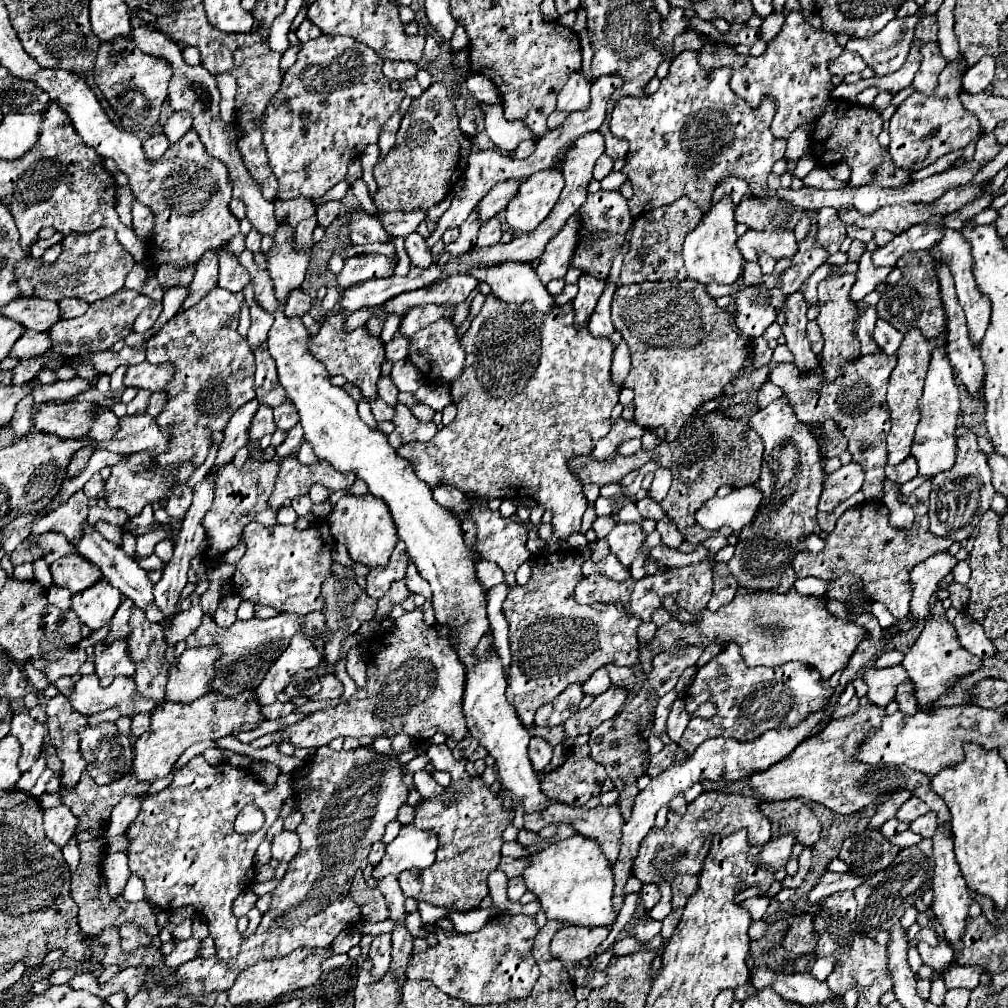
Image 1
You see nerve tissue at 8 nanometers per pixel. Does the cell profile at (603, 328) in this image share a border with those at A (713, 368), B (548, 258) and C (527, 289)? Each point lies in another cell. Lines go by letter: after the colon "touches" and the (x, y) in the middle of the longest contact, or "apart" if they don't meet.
A: touches (610, 308)
B: apart
C: apart

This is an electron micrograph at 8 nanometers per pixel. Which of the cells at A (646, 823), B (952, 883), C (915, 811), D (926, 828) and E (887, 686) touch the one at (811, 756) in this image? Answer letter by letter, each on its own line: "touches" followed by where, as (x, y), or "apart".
A: touches (777, 762)
B: touches (944, 824)
C: touches (922, 800)
D: touches (936, 814)
E: touches (874, 704)

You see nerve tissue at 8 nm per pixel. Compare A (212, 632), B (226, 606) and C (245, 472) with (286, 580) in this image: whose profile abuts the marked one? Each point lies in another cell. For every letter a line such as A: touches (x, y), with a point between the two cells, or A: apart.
A: touches (301, 614)
B: touches (237, 593)
C: touches (259, 523)

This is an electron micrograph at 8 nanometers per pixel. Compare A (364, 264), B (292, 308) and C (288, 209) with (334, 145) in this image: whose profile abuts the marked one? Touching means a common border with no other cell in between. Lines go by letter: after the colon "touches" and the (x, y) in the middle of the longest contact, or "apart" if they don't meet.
A: apart
B: apart
C: touches (295, 198)

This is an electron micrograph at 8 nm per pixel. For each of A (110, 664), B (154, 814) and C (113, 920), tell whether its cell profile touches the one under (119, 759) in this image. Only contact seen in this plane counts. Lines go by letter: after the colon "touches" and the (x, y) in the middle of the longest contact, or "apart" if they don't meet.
A: apart
B: apart
C: touches (106, 783)

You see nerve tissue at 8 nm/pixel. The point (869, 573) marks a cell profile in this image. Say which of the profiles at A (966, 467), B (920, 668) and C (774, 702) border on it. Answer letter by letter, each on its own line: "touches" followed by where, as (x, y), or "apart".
A: touches (929, 518)
B: apart
C: apart

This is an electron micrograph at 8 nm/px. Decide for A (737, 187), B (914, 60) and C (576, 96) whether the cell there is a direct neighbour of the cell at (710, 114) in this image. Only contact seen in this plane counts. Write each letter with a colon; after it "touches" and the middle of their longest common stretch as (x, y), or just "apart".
A: touches (734, 176)
B: apart
C: apart

